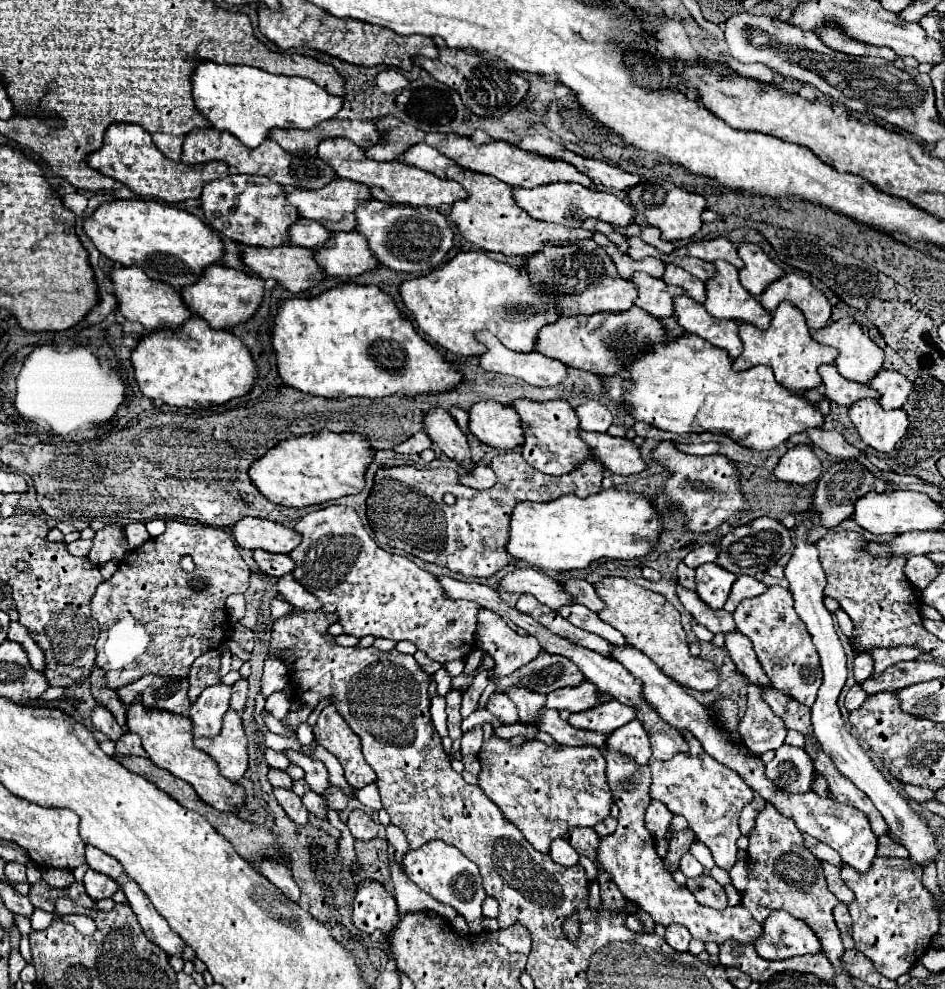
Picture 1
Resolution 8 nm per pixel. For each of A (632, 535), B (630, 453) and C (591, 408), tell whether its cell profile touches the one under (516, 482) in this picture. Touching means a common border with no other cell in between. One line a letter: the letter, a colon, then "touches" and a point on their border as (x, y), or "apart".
A: touches (539, 501)
B: touches (600, 462)
C: apart

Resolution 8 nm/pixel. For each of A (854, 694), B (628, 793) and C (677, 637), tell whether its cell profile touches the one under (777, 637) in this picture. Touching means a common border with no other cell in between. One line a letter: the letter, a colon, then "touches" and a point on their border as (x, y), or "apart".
A: apart
B: apart
C: apart

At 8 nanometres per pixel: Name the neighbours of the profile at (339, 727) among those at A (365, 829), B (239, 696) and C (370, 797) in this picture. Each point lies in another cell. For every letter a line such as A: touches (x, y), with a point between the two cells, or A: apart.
A: apart
B: apart
C: touches (364, 786)

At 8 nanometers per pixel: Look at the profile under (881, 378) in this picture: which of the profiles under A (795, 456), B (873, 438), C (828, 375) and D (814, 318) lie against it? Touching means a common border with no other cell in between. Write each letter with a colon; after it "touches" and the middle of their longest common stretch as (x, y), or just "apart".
A: apart
B: touches (887, 409)
C: touches (876, 390)
D: apart

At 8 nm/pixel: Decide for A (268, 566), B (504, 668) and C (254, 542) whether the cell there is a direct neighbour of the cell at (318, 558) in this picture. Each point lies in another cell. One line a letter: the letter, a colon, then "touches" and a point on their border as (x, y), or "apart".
A: touches (293, 561)
B: touches (475, 628)
C: touches (300, 541)

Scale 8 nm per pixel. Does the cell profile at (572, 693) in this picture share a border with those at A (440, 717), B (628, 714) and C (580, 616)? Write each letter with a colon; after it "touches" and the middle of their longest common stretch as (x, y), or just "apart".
A: apart
B: touches (586, 709)
C: apart

